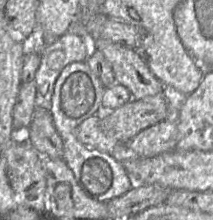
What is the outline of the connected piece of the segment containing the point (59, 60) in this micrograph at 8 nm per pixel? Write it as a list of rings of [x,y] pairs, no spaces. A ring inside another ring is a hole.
[[[67,32],[41,50],[41,62],[35,74],[36,106],[49,110],[56,80],[62,70],[73,62],[86,61],[91,52],[88,42],[77,33]]]

